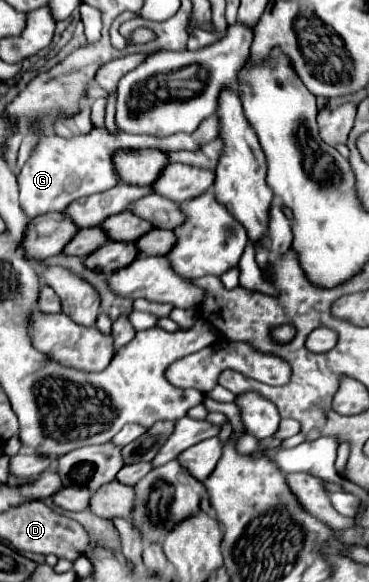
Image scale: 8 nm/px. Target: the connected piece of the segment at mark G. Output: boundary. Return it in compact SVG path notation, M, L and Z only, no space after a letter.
M211 116L199 124L193 134L173 134L163 140L155 140L153 136L133 136L125 132L117 132L115 136L107 130L93 128L87 136L61 138L57 134L43 134L39 138L37 148L25 162L17 184L21 190L21 208L27 210L31 218L47 214L47 212L63 212L71 202L91 196L97 192L105 192L119 184L119 176L115 172L113 156L117 150L141 150L141 148L165 148L165 150L195 150L203 144L215 140L219 136L219 120Z

